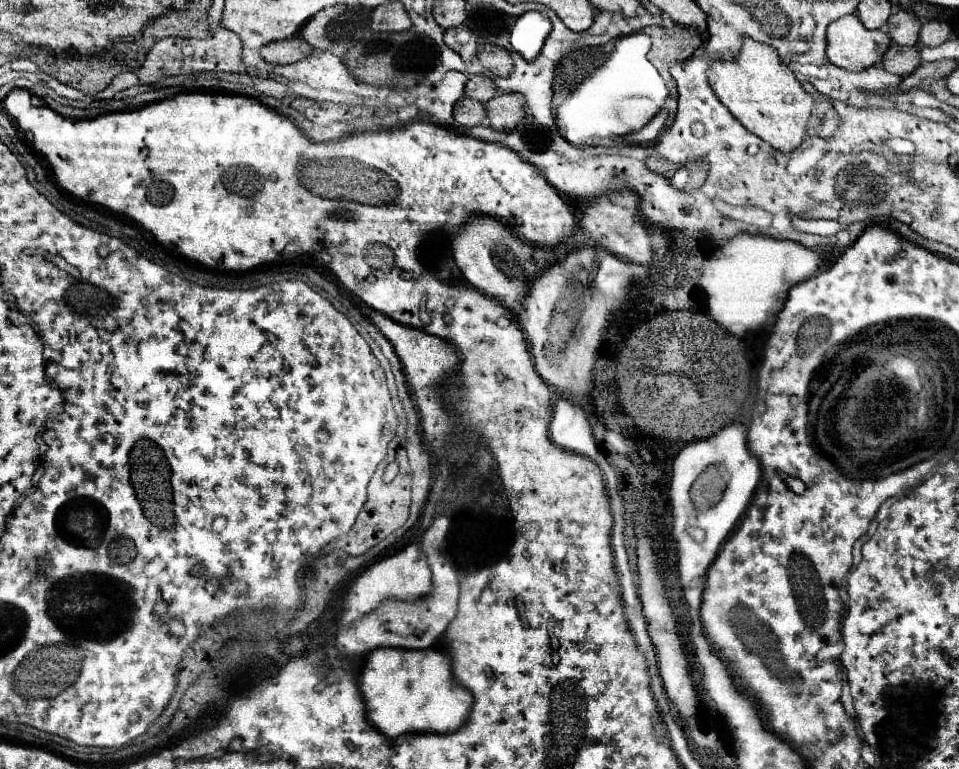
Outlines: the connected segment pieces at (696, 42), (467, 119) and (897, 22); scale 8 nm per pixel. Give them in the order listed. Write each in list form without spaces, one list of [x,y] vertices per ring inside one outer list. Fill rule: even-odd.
[[[645,27],[643,33],[651,37],[651,63],[667,77],[667,85],[677,85],[675,79],[669,73],[669,65],[677,61],[685,61],[693,55],[693,51],[701,45],[701,35],[697,29],[687,27],[675,27],[673,35],[667,35],[663,27]]]
[[[463,97],[463,99],[455,105],[453,115],[455,115],[455,121],[457,121],[457,123],[461,123],[461,125],[465,125],[465,127],[475,127],[475,125],[481,125],[481,121],[485,121],[487,111],[485,111],[485,105],[483,105],[483,103],[473,101],[473,99],[469,99],[469,97]],[[463,105],[469,107],[467,113],[461,109]]]
[[[905,9],[895,11],[891,19],[887,21],[887,33],[899,45],[917,45],[919,31],[921,31],[919,19],[911,11],[905,11]]]

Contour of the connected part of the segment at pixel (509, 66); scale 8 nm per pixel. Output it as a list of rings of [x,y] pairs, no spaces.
[[[485,45],[477,57],[481,65],[497,77],[507,77],[513,71],[513,61],[511,61],[509,51],[499,45]]]

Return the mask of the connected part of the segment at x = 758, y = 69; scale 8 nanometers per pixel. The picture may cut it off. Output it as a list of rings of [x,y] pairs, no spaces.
[[[743,37],[741,51],[733,61],[715,61],[709,67],[709,85],[719,101],[751,133],[773,145],[781,153],[797,149],[807,133],[807,119],[813,111],[813,97],[801,87],[791,69],[779,61],[775,47]]]

